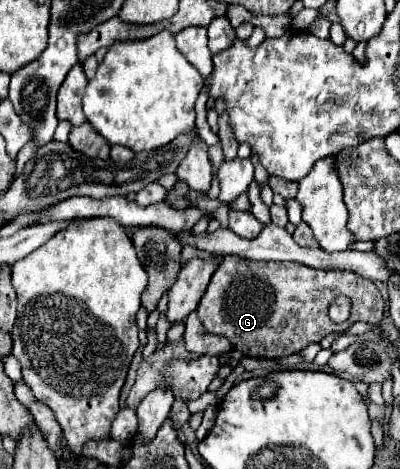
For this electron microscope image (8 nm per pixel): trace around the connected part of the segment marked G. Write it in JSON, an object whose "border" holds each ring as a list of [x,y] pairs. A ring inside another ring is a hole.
{"border":[[[227,255],[211,277],[211,283],[197,307],[197,315],[207,333],[223,335],[231,341],[233,349],[239,349],[247,357],[255,359],[279,359],[303,351],[311,343],[319,343],[325,335],[341,333],[355,321],[379,323],[383,317],[383,297],[371,279],[355,275],[353,271],[321,271],[301,263],[275,263],[275,261],[245,261],[237,255]],[[345,295],[353,301],[351,317],[345,323],[333,323],[327,315],[331,301]]]}

